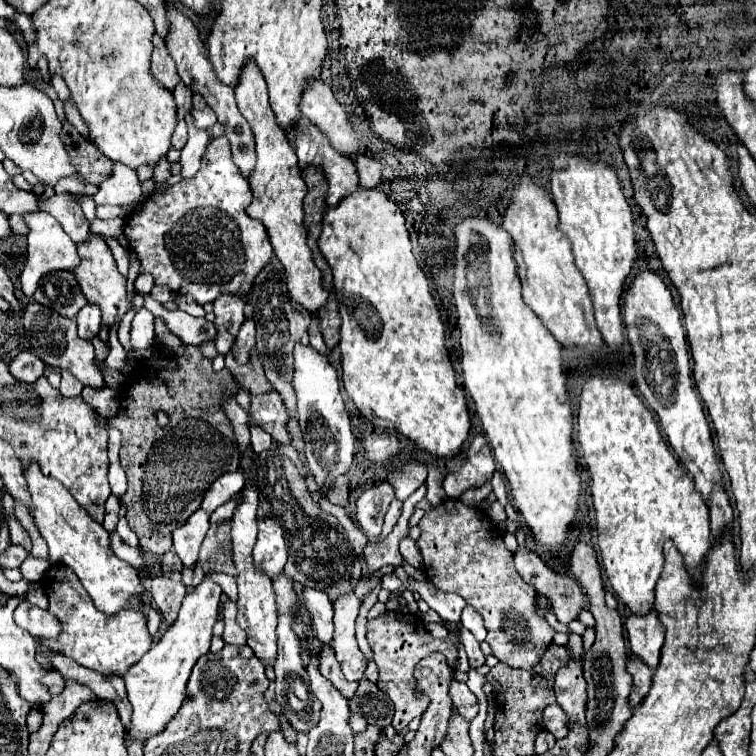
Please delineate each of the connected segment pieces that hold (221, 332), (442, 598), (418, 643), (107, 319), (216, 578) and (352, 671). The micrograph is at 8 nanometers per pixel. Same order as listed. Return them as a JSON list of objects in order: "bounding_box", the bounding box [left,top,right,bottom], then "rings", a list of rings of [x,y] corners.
[{"bounding_box":[213,295,247,355],"rings":[[[221,295],[213,307],[215,307],[215,327],[217,335],[213,339],[215,349],[219,355],[227,355],[231,351],[231,345],[245,321],[243,307],[247,299],[231,299],[231,295]]]},{"bounding_box":[406,576,465,623],"rings":[[[411,576],[408,577],[406,583],[412,587],[413,591],[421,595],[423,601],[427,601],[427,605],[433,611],[437,611],[441,615],[443,621],[449,621],[449,623],[457,623],[459,621],[461,611],[465,607],[465,601],[459,595],[443,593],[443,591],[435,589],[431,581],[417,581]]]},{"bounding_box":[367,611,459,731],"rings":[[[387,611],[381,617],[367,623],[367,641],[375,653],[375,663],[379,667],[377,687],[383,693],[387,693],[395,705],[395,715],[393,715],[395,731],[403,731],[411,723],[411,719],[419,717],[429,705],[427,695],[421,695],[417,691],[417,681],[413,677],[415,665],[431,653],[443,653],[447,657],[447,665],[453,671],[455,671],[457,661],[459,661],[457,647],[453,645],[453,641],[449,637],[445,637],[445,639],[431,637],[431,633],[427,629],[423,631],[421,623],[413,621],[413,617],[409,617],[409,615],[411,613],[407,613],[407,611]]]},{"bounding_box":[73,235,129,329],"rings":[[[91,235],[91,243],[87,247],[79,247],[79,257],[83,257],[83,263],[79,265],[79,271],[73,271],[73,275],[77,277],[87,301],[101,309],[105,327],[111,329],[129,311],[125,277],[117,271],[113,253],[109,251],[109,247],[103,243],[103,239],[99,235]]]},{"bounding_box":[211,573,237,601],"rings":[[[213,573],[213,575],[211,575],[211,581],[213,581],[213,583],[219,583],[219,587],[222,588],[223,593],[225,593],[231,601],[237,601],[237,583],[233,577],[229,577],[229,575],[225,575],[225,573]]]},{"bounding_box":[333,593,367,681],"rings":[[[355,593],[347,597],[339,597],[333,603],[335,607],[333,651],[347,681],[361,681],[367,669],[367,659],[363,657],[355,641],[355,619],[359,615],[359,605],[361,603],[355,597]]]}]

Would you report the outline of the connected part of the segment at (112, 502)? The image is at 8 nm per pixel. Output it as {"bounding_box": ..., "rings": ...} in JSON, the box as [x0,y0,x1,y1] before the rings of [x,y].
{"bounding_box":[103,495,119,533],"rings":[[[109,495],[107,505],[105,505],[105,521],[103,521],[103,527],[109,533],[115,531],[115,527],[117,527],[117,521],[119,521],[117,511],[119,511],[119,499],[115,495]]]}

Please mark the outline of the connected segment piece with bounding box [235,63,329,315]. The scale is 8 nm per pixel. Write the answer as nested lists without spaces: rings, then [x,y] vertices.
[[[247,63],[243,69],[243,83],[235,89],[235,99],[241,115],[249,121],[257,143],[257,167],[249,179],[253,203],[249,205],[247,215],[259,219],[265,225],[273,251],[285,269],[291,301],[299,303],[311,315],[317,315],[319,309],[327,305],[329,293],[321,285],[321,271],[315,267],[311,249],[307,247],[307,231],[303,225],[303,197],[307,193],[307,185],[301,179],[297,155],[289,143],[287,133],[283,133],[283,129],[275,123],[275,113],[269,107],[267,83],[255,63]]]

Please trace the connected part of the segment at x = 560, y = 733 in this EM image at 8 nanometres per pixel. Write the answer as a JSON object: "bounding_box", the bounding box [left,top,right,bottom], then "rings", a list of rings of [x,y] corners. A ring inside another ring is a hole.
{"bounding_box":[543,705,569,739],"rings":[[[549,705],[543,713],[545,713],[545,715],[543,715],[545,729],[551,731],[557,739],[563,739],[563,737],[567,735],[567,729],[569,729],[567,713],[565,713],[559,705]]]}

